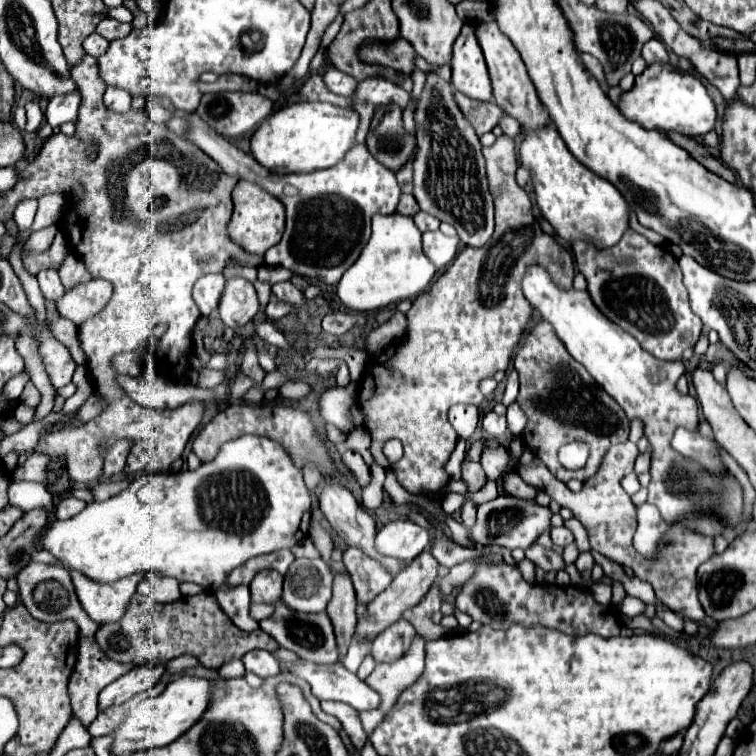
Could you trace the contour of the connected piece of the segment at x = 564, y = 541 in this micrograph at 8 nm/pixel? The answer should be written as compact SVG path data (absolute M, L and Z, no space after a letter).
M552 527L550 535L552 535L552 543L554 543L556 547L566 547L568 543L574 541L572 533L570 533L566 527Z

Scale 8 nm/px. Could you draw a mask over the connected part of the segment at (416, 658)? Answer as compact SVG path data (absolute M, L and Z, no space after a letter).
M416 635L410 649L396 663L378 663L372 675L366 679L366 683L382 697L380 709L360 713L366 733L370 733L384 719L388 709L396 703L398 695L422 675L426 655L424 645L426 639L422 635Z

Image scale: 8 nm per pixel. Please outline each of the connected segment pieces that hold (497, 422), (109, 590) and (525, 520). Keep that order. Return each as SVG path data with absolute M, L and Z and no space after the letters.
M494 411L486 413L482 427L488 433L488 437L492 437L492 439L502 441L506 437L506 417L504 415L496 415Z
M70 571L70 577L84 611L100 625L118 621L136 593L138 583L144 581L144 573L134 573L112 583L92 583L80 571Z
M498 495L494 501L478 505L476 525L470 529L470 539L478 545L502 545L506 549L528 549L538 535L550 525L552 511L530 499L518 499L512 495Z

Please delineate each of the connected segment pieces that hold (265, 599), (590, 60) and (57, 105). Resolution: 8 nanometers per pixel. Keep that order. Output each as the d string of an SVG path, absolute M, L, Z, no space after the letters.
M274 569L256 573L250 583L250 595L254 603L276 603L282 595L282 575Z
M580 55L582 57L582 61L584 61L584 65L586 65L586 69L598 79L598 83L604 83L604 71L602 71L602 67L600 67L600 63L594 59L594 57L590 57L590 55Z
M72 93L66 97L54 97L45 110L47 122L52 127L60 127L66 121L76 121L78 105L80 105L80 93Z

